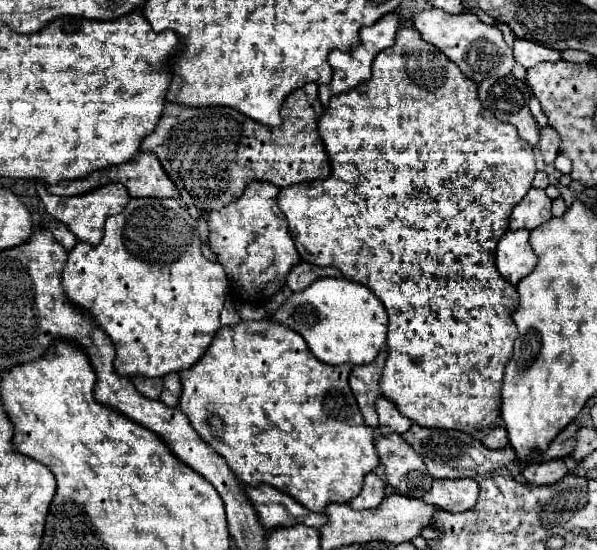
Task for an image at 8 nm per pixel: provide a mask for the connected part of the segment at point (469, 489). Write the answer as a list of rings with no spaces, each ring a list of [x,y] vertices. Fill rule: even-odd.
[[[448,478],[448,480],[434,480],[432,488],[422,496],[424,502],[450,510],[450,512],[464,512],[474,508],[478,500],[478,484],[472,478]]]

